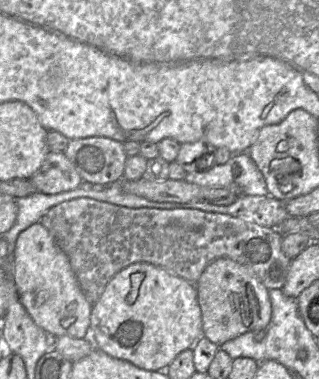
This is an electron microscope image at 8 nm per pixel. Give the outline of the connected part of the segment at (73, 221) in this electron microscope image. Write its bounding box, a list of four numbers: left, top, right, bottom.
[39,197,292,304]

